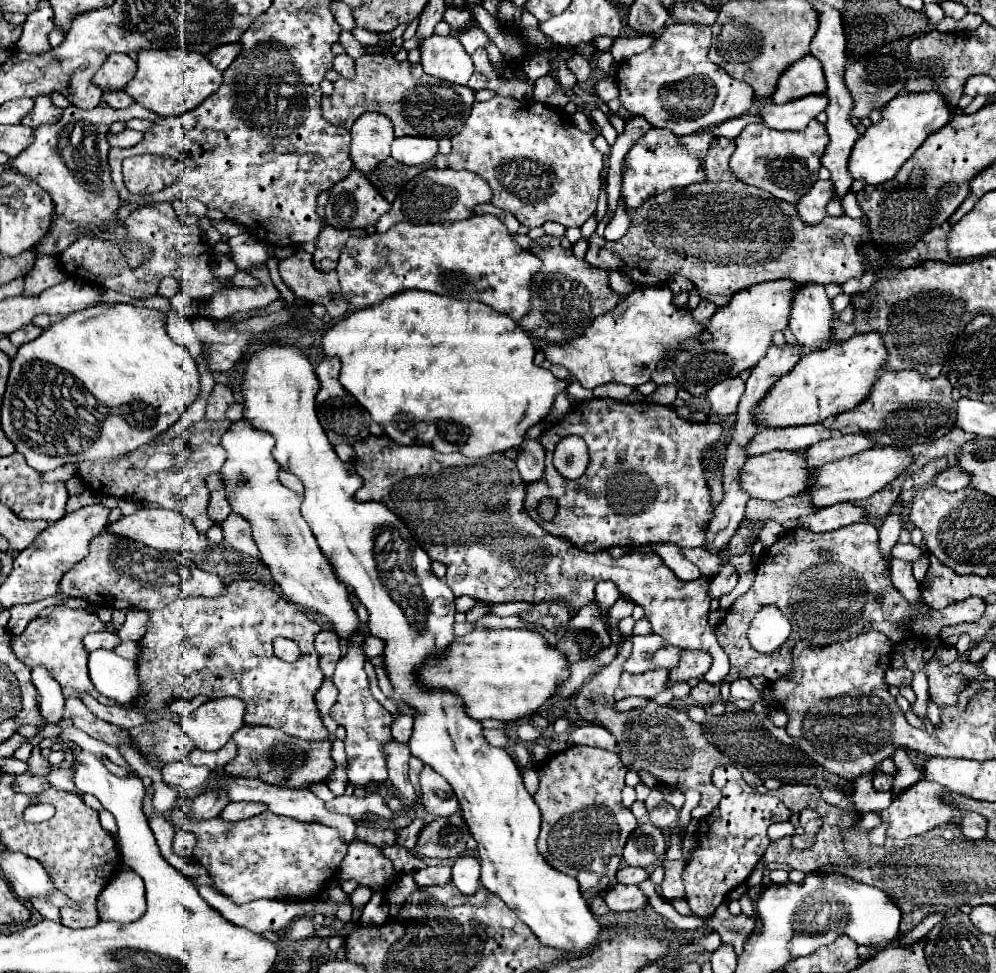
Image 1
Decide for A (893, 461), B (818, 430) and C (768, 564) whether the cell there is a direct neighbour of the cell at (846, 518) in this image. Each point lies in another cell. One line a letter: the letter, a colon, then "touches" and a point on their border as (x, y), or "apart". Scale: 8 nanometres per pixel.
A: touches (835, 503)
B: apart
C: touches (829, 530)

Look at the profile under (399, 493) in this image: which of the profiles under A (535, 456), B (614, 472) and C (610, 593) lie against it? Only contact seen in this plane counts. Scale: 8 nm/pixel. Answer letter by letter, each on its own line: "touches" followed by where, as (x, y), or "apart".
A: touches (519, 472)
B: touches (571, 542)
C: touches (606, 580)

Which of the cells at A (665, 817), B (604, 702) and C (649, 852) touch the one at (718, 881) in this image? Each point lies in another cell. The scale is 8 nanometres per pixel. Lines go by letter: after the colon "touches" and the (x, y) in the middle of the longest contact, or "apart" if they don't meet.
A: apart
B: touches (714, 770)
C: apart

